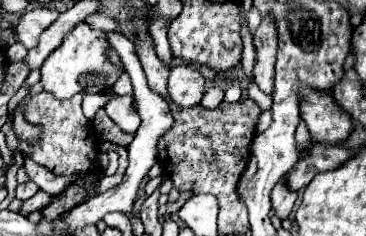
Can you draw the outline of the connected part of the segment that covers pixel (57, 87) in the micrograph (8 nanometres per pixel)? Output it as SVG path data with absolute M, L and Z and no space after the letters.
M88 24L76 26L76 30L62 42L60 48L56 48L48 60L42 64L42 84L46 92L52 92L56 98L72 98L80 92L106 92L110 90L120 74L122 66L112 64L108 58L108 36L102 30L90 28Z

